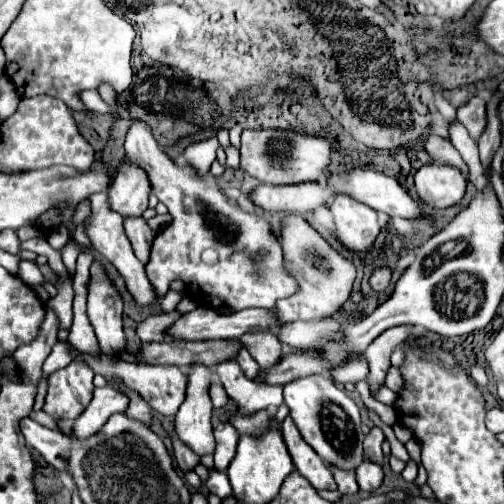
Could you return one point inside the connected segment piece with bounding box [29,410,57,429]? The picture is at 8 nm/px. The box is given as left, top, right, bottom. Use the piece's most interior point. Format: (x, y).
(41, 417)

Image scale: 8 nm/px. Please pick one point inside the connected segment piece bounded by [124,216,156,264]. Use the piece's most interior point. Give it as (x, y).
(138, 232)

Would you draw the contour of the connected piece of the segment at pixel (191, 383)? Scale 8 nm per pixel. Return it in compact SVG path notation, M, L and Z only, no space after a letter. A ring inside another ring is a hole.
M192 364L186 368L188 374L186 400L176 414L178 438L200 456L214 452L214 436L210 424L212 400L208 396L212 372L214 368L206 364Z

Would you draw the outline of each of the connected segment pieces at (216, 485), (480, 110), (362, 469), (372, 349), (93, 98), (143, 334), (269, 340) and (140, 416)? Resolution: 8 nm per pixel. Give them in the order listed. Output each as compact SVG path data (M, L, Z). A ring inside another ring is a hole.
M208 468L208 480L206 480L206 486L212 494L216 494L218 498L226 498L232 494L232 488L230 488L230 482L228 482L228 476L226 472L218 472L216 468Z
M480 96L470 98L458 108L458 120L470 132L470 136L478 140L478 136L482 136L482 128L486 128L486 102Z
M368 458L362 460L362 464L356 468L356 480L360 490L364 492L374 492L380 484L382 484L382 468L374 462L370 462Z
M412 326L390 328L366 348L366 358L370 362L370 384L374 384L374 388L384 384L384 376L390 366L390 352L410 336L410 330Z
M82 90L78 92L80 100L84 102L84 106L88 110L94 110L94 112L102 112L102 114L110 114L110 108L106 106L106 102L100 98L98 90Z
M166 312L166 314L156 314L148 316L140 326L138 326L138 336L142 342L152 342L152 340L164 340L164 330L178 320L178 312Z
M258 332L258 334L246 334L240 338L242 344L246 346L246 350L250 352L250 356L262 366L262 368L270 368L272 364L278 362L278 358L282 356L282 344L276 340L276 336L270 336L266 332Z
M120 388L120 390L130 396L130 406L128 406L126 414L136 418L136 420L140 420L140 422L150 422L150 418L152 418L150 416L150 406L136 392L130 392L128 388Z

